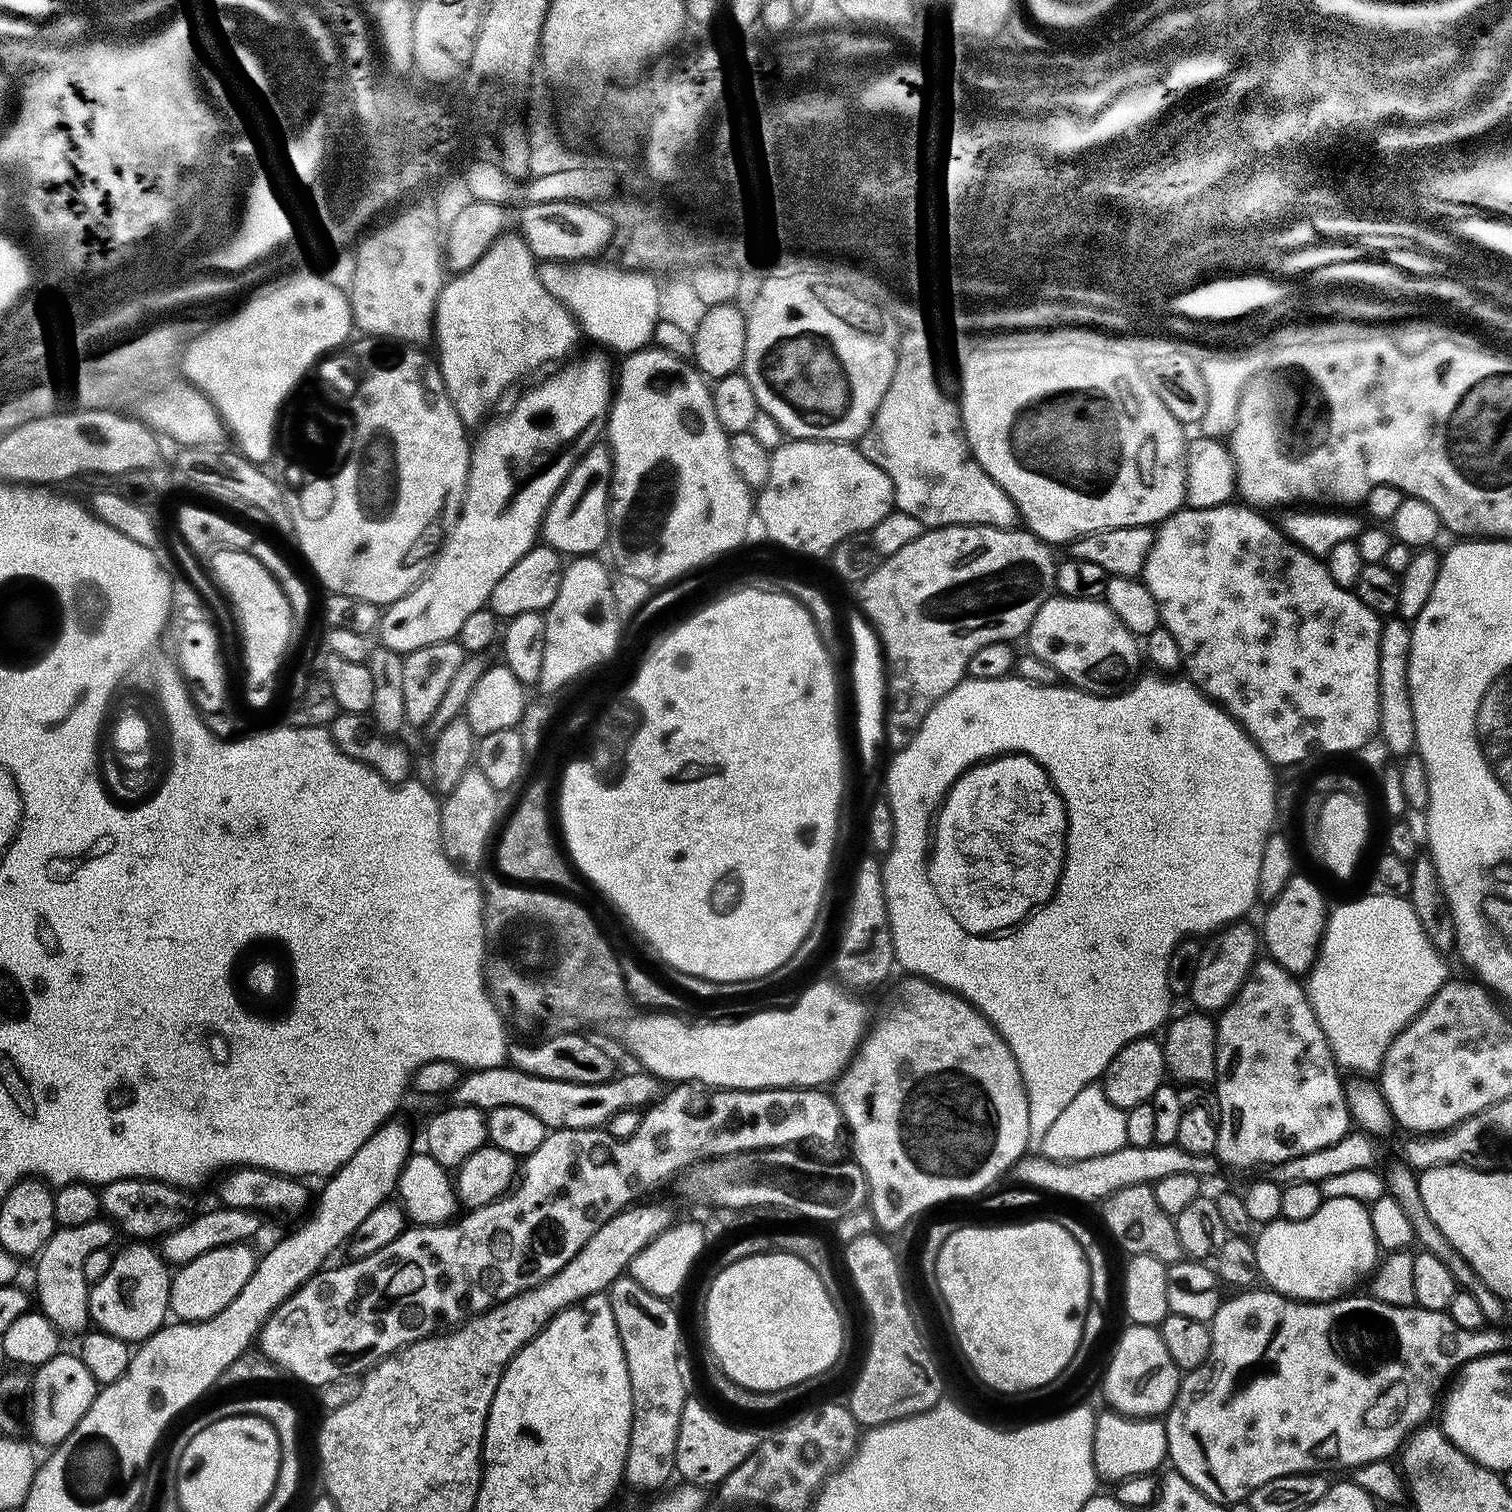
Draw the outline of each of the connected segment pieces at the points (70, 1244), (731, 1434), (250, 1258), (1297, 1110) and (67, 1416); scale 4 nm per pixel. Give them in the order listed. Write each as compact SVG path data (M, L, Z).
M97 1218L82 1222L82 1226L57 1227L56 1233L46 1242L46 1246L35 1257L36 1294L40 1298L39 1311L42 1312L61 1334L80 1334L89 1327L88 1290L86 1274L82 1274L82 1262L93 1250L107 1248L118 1236L117 1229L107 1219Z
M690 1398L682 1406L682 1422L678 1426L678 1450L676 1451L676 1471L677 1477L681 1481L701 1486L719 1486L730 1474L730 1470L738 1470L750 1454L758 1451L762 1436L761 1433L751 1432L748 1428L739 1428L736 1424L727 1424L720 1416L715 1416L702 1401Z
M247 1243L231 1244L230 1246L218 1246L214 1250L206 1250L194 1262L179 1265L175 1269L170 1286L170 1302L168 1303L171 1315L180 1322L195 1322L197 1320L209 1320L214 1318L250 1282L250 1274L254 1274L257 1253L248 1249Z
M1271 958L1257 959L1252 973L1246 978L1246 982L1238 990L1232 1003L1219 1013L1216 1020L1216 1079L1214 1091L1221 1106L1218 1117L1218 1142L1214 1153L1217 1160L1225 1169L1227 1168L1256 1168L1259 1164L1271 1166L1281 1164L1290 1158L1298 1158L1302 1154L1310 1154L1314 1150L1322 1150L1322 1146L1334 1146L1338 1138L1342 1138L1350 1130L1350 1117L1348 1103L1344 1097L1345 1081L1340 1080L1336 1057L1332 1054L1332 1047L1328 1045L1326 1034L1318 1022L1318 1018L1312 1009L1312 1003L1308 1001L1305 985L1291 972L1287 972L1278 962Z
M62 1350L54 1358L50 1358L50 1362L39 1365L35 1372L30 1380L30 1407L26 1412L26 1428L27 1431L28 1428L32 1431L31 1439L37 1445L55 1446L68 1437L70 1430L74 1430L78 1422L82 1422L86 1410L90 1410L94 1402L98 1385L94 1374L86 1370L79 1355L72 1353L71 1356L68 1350Z

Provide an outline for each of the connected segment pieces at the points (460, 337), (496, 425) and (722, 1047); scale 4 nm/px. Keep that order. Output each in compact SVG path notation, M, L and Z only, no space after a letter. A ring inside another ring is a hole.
M516 234L501 235L474 266L453 275L436 303L434 345L440 355L440 377L466 426L483 425L500 395L523 376L555 360L567 361L576 348L576 336L576 321L545 291L537 261Z
M588 356L577 364L568 362L561 372L545 378L520 396L520 401L501 420L493 419L479 429L480 437L474 440L468 458L468 481L464 491L464 504L460 515L451 525L440 551L431 561L424 577L411 592L398 598L383 609L378 629L379 643L391 652L407 654L434 642L457 639L462 622L474 614L474 610L485 607L490 590L498 578L532 548L537 547L541 535L540 524L556 491L565 482L567 475L580 456L601 439L606 428L608 413L614 395L614 372L600 356Z
M835 979L832 980L820 980L817 984L810 985L797 998L796 1004L790 1005L789 1008L772 1008L769 1012L756 1012L753 1016L746 1017L745 1020L732 1020L729 1024L691 1024L690 1021L683 1020L680 1014L652 1010L647 1014L640 1014L644 1016L634 1017L629 1022L624 1036L628 1039L629 1050L640 1059L639 1067L651 1072L653 1076L659 1076L661 1081L664 1082L668 1082L668 1080L672 1080L670 1082L695 1082L706 1084L709 1088L820 1088L821 1086L828 1086L839 1080L848 1063L856 1055L856 1050L864 1041L870 1027L867 1002L859 1000L856 997L859 995L855 991L849 990L843 983L837 982Z

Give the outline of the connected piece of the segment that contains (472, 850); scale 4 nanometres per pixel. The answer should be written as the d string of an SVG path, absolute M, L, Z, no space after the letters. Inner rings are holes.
M475 766L462 774L462 782L458 782L453 792L443 797L440 806L440 839L444 841L444 855L451 858L453 864L464 870L476 870L472 868L483 862L484 851L487 848L489 851L490 841L501 819L500 800L501 793L494 786L490 786L486 774L482 774L482 770Z

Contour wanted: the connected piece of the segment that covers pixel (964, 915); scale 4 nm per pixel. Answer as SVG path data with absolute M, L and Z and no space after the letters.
M1005 754L1003 756L993 756L979 764L965 770L957 780L952 783L948 793L940 802L938 811L934 816L934 831L930 836L930 855L928 858L928 877L934 886L934 894L954 914L954 922L962 926L968 932L973 932L975 936L986 936L989 934L1000 934L1005 930L1011 930L1017 924L1028 919L1041 903L1050 900L1060 881L1060 875L1064 869L1064 855L1068 853L1068 815L1066 806L1058 794L1058 790L1052 784L1052 779L1048 777L1046 771L1037 760L1023 754Z

